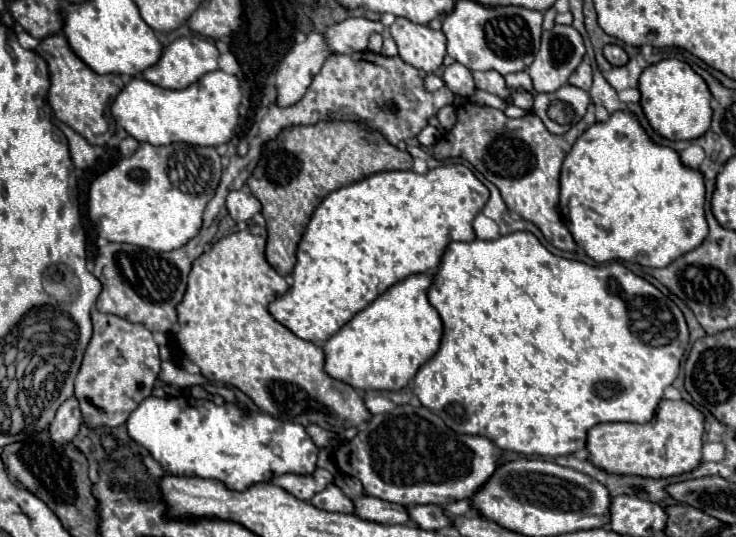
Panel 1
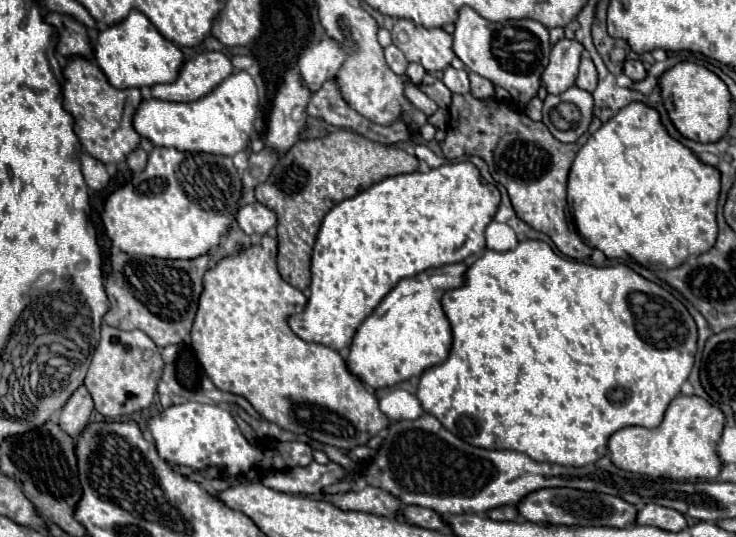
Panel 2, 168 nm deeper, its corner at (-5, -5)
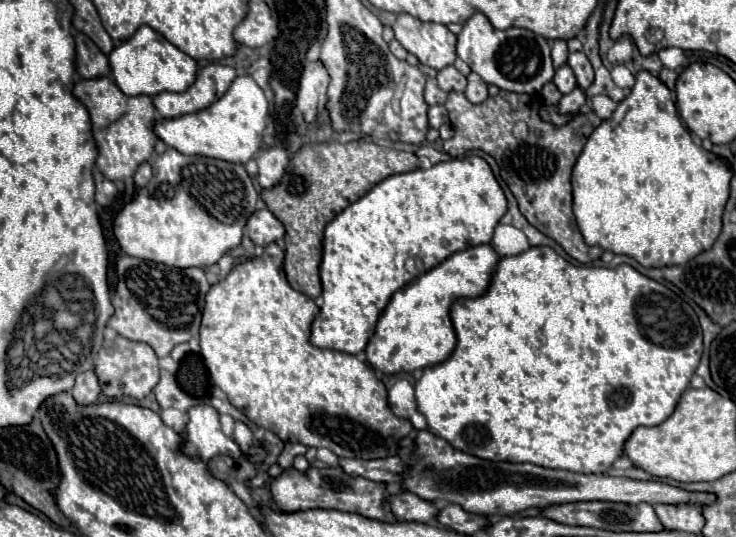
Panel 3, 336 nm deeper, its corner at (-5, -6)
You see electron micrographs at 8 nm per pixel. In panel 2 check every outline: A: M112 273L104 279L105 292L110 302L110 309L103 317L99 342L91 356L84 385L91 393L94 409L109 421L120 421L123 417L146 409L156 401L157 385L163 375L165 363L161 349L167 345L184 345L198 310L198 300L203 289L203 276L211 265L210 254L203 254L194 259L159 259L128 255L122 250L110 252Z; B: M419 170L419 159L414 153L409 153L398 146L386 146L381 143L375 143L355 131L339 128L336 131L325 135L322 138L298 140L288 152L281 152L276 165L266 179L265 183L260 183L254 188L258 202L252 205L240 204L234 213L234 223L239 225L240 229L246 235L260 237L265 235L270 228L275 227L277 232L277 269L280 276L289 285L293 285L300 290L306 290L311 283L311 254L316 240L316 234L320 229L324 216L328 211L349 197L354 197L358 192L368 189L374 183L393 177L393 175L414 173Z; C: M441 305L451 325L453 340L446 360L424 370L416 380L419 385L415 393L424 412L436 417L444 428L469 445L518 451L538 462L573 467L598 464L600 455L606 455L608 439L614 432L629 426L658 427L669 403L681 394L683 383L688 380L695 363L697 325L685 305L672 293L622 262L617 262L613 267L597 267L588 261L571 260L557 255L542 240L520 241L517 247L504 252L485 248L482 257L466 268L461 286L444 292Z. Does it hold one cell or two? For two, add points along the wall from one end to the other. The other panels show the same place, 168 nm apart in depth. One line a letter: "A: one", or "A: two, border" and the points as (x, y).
A: two, border (103, 323), (117, 326), (124, 330), (139, 328), (161, 348)
B: two, border (258, 202), (264, 204), (275, 215), (275, 226)
C: one

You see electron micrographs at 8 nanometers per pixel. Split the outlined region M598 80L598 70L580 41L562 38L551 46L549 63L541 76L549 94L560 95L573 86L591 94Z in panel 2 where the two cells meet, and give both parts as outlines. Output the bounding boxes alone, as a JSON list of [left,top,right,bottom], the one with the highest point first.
[[541,39,585,95],[575,54,598,94]]

